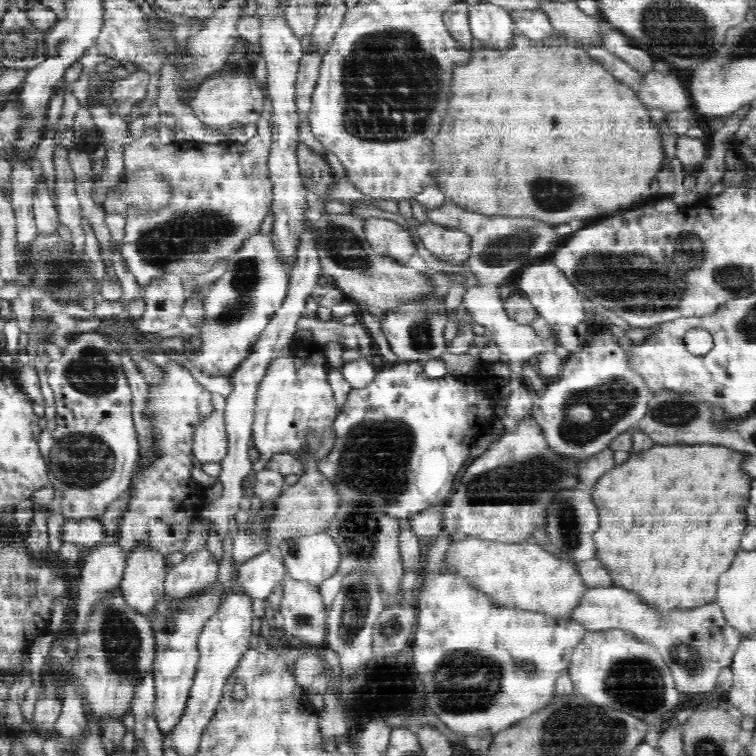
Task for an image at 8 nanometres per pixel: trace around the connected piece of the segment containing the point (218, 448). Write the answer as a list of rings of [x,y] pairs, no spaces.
[[[215,410],[206,423],[195,432],[195,457],[201,463],[220,462],[228,454],[228,436],[224,429],[223,413]]]

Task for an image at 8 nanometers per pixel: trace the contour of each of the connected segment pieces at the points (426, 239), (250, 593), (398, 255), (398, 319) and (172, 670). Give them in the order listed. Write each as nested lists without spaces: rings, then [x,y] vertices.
[[[428,222],[419,225],[416,234],[434,256],[453,265],[471,255],[472,237],[465,230]]]
[[[262,552],[236,563],[235,588],[247,597],[266,599],[286,573],[277,553]]]
[[[370,217],[362,219],[362,222],[365,237],[376,252],[407,266],[410,257],[416,254],[416,234],[394,220]]]
[[[426,266],[420,270],[420,273],[426,279],[428,290],[424,294],[416,294],[414,299],[405,299],[394,307],[384,308],[384,317],[380,320],[380,329],[388,339],[394,354],[402,360],[427,361],[431,358],[439,358],[441,354],[447,352],[445,328],[450,314],[448,298],[450,291],[459,285],[458,274],[450,270],[436,271]]]
[[[219,593],[201,596],[195,602],[188,603],[183,611],[173,614],[168,610],[168,603],[160,601],[151,618],[151,625],[159,645],[159,655],[156,658],[155,674],[155,702],[153,706],[154,720],[164,736],[168,736],[179,718],[184,714],[188,700],[188,692],[192,686],[192,676],[197,663],[197,636],[206,621],[216,614],[220,607]]]

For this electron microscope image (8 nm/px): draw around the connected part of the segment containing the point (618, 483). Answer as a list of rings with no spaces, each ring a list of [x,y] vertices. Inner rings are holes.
[[[700,444],[700,446],[653,446],[646,452],[640,454],[632,454],[624,464],[618,465],[618,468],[610,470],[608,474],[604,474],[596,488],[592,488],[590,493],[596,502],[598,516],[598,530],[592,534],[593,546],[596,546],[595,558],[601,562],[602,567],[608,572],[611,585],[630,590],[632,594],[636,594],[644,604],[648,604],[653,610],[653,614],[658,619],[667,618],[668,615],[674,614],[676,611],[688,611],[705,604],[715,602],[717,597],[718,574],[724,572],[724,568],[728,568],[728,564],[732,564],[736,552],[740,550],[740,536],[742,530],[746,528],[746,504],[748,502],[748,492],[750,490],[750,480],[740,472],[740,454],[724,448],[724,446],[712,446],[712,444]],[[682,498],[682,500],[676,500]],[[662,500],[674,500],[674,504],[656,504]],[[684,502],[688,504],[684,508]]]

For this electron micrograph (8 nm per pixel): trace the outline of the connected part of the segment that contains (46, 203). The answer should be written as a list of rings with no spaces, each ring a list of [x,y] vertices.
[[[44,172],[41,180],[37,182],[35,187],[35,195],[33,196],[33,213],[36,223],[36,230],[40,236],[50,236],[56,232],[58,226],[58,210],[50,199],[46,183],[44,183]]]

